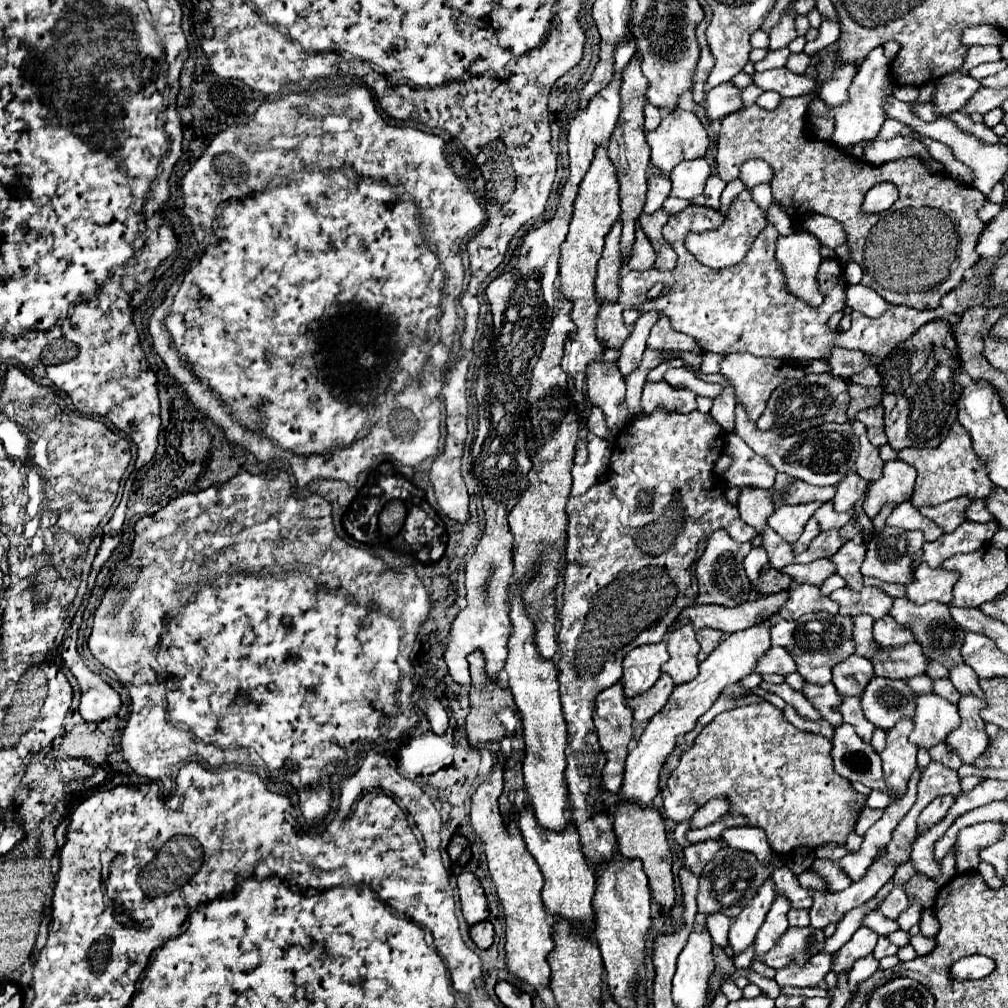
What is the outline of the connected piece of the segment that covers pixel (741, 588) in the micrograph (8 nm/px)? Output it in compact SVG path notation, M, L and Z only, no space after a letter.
M724 529L714 531L708 539L706 551L696 561L696 579L700 587L696 603L708 603L708 605L716 603L716 605L728 605L728 607L746 603L752 597L752 591L750 591L750 579L744 573L742 561L750 553L750 549L752 549L750 543L734 541Z

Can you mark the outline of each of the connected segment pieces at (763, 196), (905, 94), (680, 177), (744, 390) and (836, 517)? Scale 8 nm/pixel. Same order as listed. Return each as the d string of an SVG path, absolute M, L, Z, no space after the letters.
M760 184L751 189L751 195L761 210L766 213L770 205L773 203L770 184Z
M896 87L894 89L894 97L900 99L900 101L916 101L916 95L918 95L918 87Z
M692 159L678 163L670 173L672 179L670 195L692 201L704 191L704 183L708 175L710 175L710 165L706 163L706 159Z
M730 353L730 355L724 355L724 359L720 363L720 375L724 375L732 383L736 401L746 409L748 419L756 421L764 413L770 391L774 391L788 377L802 377L804 371L798 369L798 365L792 361L754 357L750 353Z
M828 501L822 507L818 507L812 517L818 521L820 531L828 531L828 529L840 529L840 527L844 527L852 519L852 513L850 511L844 511L844 513L834 511L832 503Z

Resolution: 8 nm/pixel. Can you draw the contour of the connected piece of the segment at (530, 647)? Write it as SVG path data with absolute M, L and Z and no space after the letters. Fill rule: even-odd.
M520 589L510 597L510 623L512 623L512 635L508 637L508 657L506 657L506 673L510 679L510 691L514 695L522 727L524 727L524 743L526 743L526 755L524 755L524 785L530 797L530 805L534 809L536 821L542 829L550 831L564 831L568 827L568 791L564 781L564 769L566 769L566 723L562 717L562 705L558 695L558 669L552 661L540 659L536 655L536 647L532 643L534 625L528 619Z

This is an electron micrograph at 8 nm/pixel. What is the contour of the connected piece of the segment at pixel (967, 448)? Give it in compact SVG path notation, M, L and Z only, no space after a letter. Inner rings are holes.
M954 423L952 431L944 437L944 441L936 449L904 449L900 451L898 459L912 465L918 471L918 479L912 493L912 503L920 507L934 507L946 503L950 499L968 497L968 499L986 499L994 491L992 481L988 479L986 461L980 459L974 449L968 433L960 423Z

